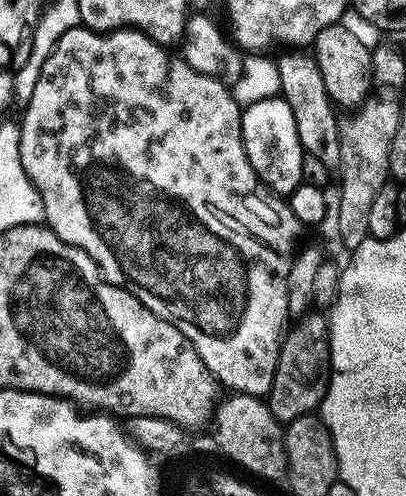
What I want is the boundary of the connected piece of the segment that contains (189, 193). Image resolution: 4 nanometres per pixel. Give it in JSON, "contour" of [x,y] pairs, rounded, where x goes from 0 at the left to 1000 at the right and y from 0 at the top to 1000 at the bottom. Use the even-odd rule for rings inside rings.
{"contour":[[[200,50],[153,67],[113,115],[103,147],[94,147],[84,188],[74,188],[64,204],[62,216],[69,218],[59,224],[59,242],[49,240],[44,248],[54,341],[103,397],[108,450],[140,478],[209,506],[264,569],[286,579],[313,579],[320,593],[340,599],[340,607],[369,623],[369,631],[429,653],[478,696],[534,774],[552,778],[554,772],[564,780],[559,786],[571,792],[650,800],[670,782],[695,685],[714,651],[709,560],[732,504],[729,472],[744,466],[744,454],[734,438],[724,438],[707,407],[650,375],[626,349],[596,284],[596,216],[581,210],[579,196],[562,185],[569,181],[527,155],[507,155],[468,139],[451,115],[433,115],[414,135],[414,111],[404,103],[411,101],[397,89],[333,58],[249,67]]]}

